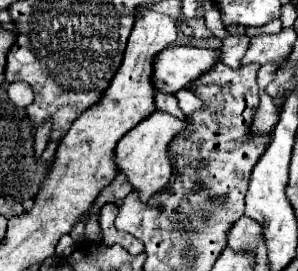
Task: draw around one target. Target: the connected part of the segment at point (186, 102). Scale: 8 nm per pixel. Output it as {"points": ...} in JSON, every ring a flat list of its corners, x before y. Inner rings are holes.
{"points":[[184,88,184,90,178,90,178,94,174,94,174,96,176,96,176,100,178,100,180,110,182,110,186,116,192,114,192,112,200,106,200,98,198,98,196,94,188,92,186,88]]}

